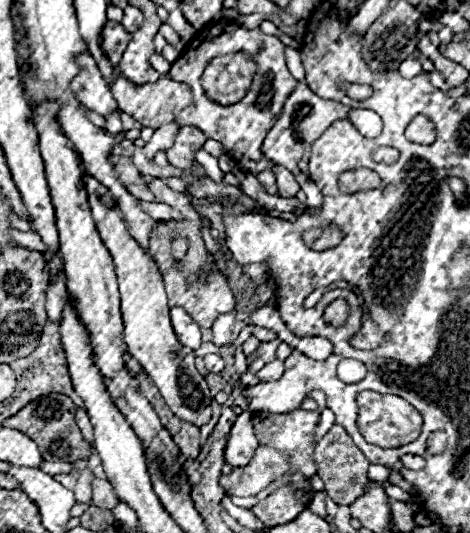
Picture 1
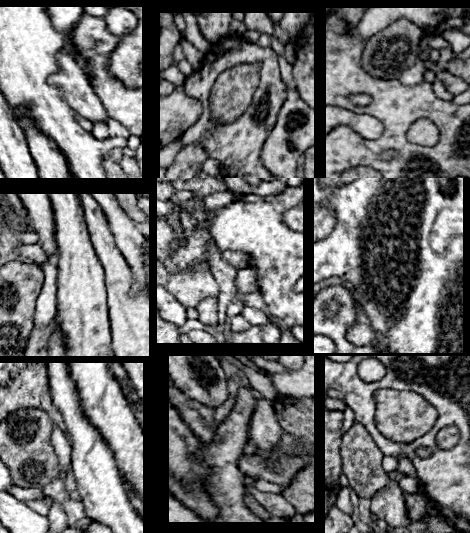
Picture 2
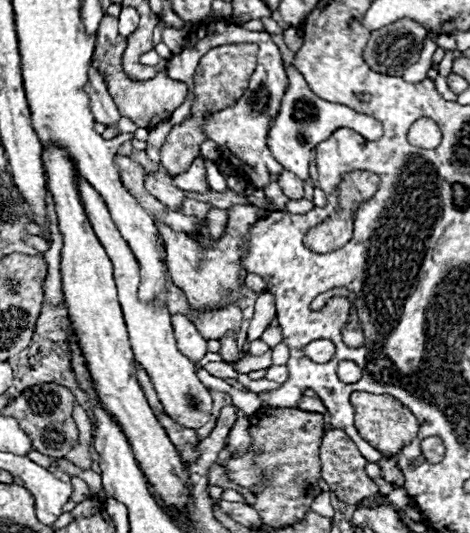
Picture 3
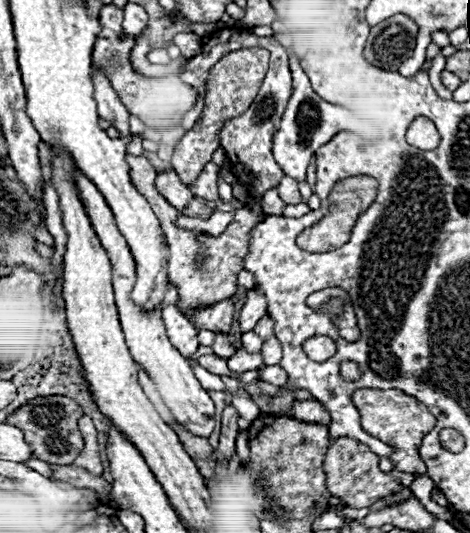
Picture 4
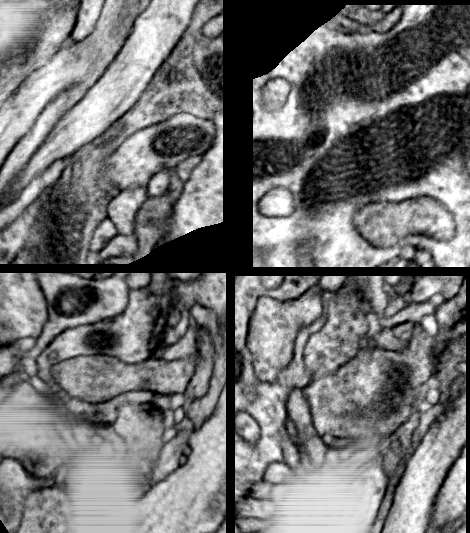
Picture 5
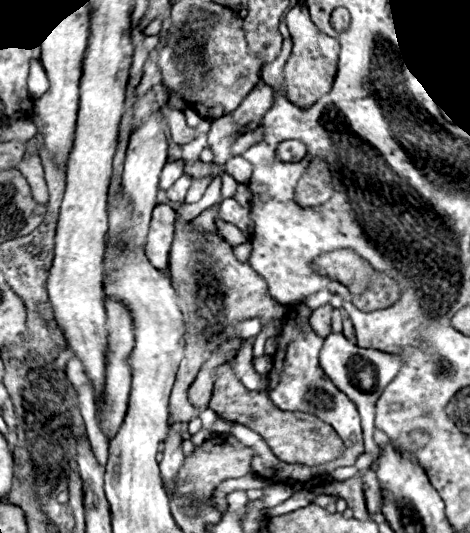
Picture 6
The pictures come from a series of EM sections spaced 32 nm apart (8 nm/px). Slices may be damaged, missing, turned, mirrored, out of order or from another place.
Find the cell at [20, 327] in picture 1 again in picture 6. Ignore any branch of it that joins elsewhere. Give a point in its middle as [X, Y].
[2, 315]

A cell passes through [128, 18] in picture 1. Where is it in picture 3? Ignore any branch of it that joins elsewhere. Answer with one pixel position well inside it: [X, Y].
[128, 19]

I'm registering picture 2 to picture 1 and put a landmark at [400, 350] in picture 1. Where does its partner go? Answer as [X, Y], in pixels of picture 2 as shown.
[401, 345]

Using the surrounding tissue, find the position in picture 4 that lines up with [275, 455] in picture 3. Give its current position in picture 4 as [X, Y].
[276, 475]

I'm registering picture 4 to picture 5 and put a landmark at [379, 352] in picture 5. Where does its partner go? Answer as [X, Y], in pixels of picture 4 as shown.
[319, 512]

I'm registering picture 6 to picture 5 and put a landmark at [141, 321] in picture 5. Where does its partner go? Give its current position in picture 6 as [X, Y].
[299, 365]

